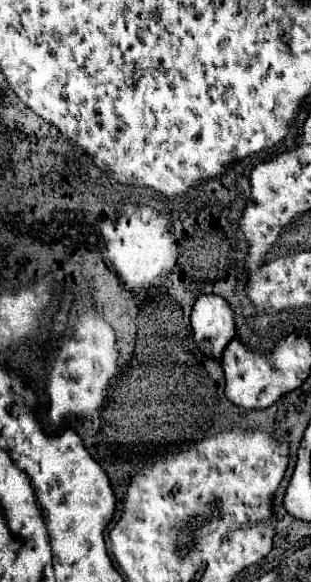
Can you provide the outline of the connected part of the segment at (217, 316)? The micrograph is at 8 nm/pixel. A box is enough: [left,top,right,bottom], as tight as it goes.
[191,294,235,358]

